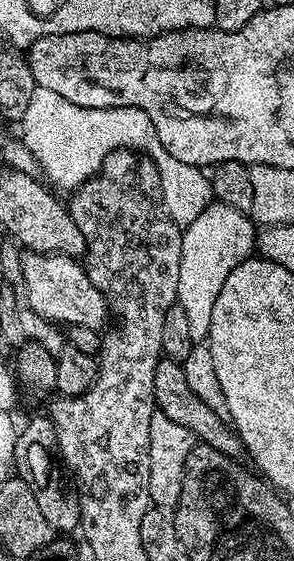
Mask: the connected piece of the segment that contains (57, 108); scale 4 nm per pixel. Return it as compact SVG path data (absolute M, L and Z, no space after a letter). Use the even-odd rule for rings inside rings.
M35 86L32 101L28 101L28 109L24 112L20 127L22 143L32 153L35 164L55 188L63 187L66 193L87 183L113 151L133 149L149 155L155 161L163 159L166 162L160 167L164 211L179 228L184 229L196 221L196 217L200 217L200 213L204 213L206 206L214 199L210 175L201 167L184 165L184 161L176 161L176 157L167 155L164 145L160 145L160 137L156 137L156 129L148 113L134 107L113 107L111 111L88 109L72 105L72 101L64 101L64 97L60 97L60 93L52 93L52 89Z

